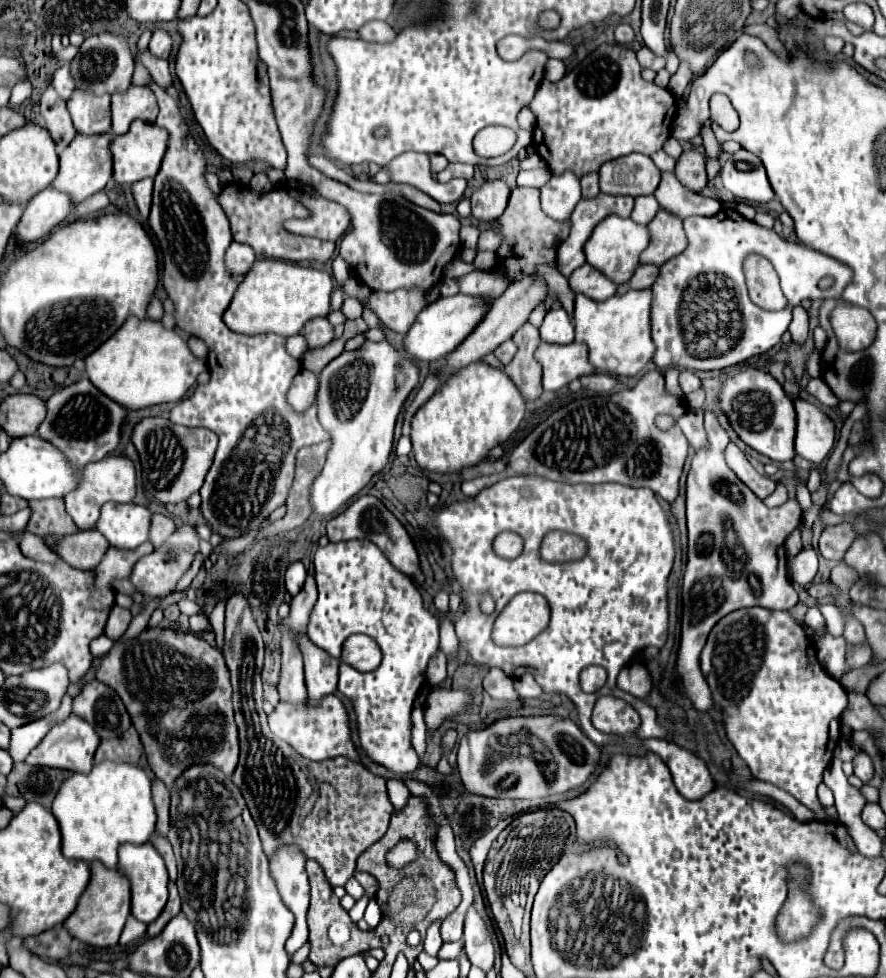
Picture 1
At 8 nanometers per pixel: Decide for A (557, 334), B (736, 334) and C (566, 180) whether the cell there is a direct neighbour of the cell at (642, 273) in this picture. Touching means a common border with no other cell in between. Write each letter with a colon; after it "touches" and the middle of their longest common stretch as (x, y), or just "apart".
A: apart
B: touches (656, 278)
C: apart

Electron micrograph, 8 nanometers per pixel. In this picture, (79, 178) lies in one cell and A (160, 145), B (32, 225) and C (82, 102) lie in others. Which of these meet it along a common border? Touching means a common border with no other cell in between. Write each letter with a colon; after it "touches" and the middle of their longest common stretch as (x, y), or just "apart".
A: touches (111, 156)
B: touches (63, 192)
C: touches (94, 134)

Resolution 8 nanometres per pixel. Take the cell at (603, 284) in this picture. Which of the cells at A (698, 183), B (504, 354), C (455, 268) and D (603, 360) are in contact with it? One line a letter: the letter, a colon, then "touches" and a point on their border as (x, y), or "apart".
A: apart
B: apart
C: apart
D: touches (594, 299)

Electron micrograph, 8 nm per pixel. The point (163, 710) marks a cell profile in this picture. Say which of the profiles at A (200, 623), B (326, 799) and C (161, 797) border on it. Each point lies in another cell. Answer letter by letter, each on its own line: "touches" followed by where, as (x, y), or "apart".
A: touches (193, 633)
B: touches (233, 711)
C: touches (162, 781)

